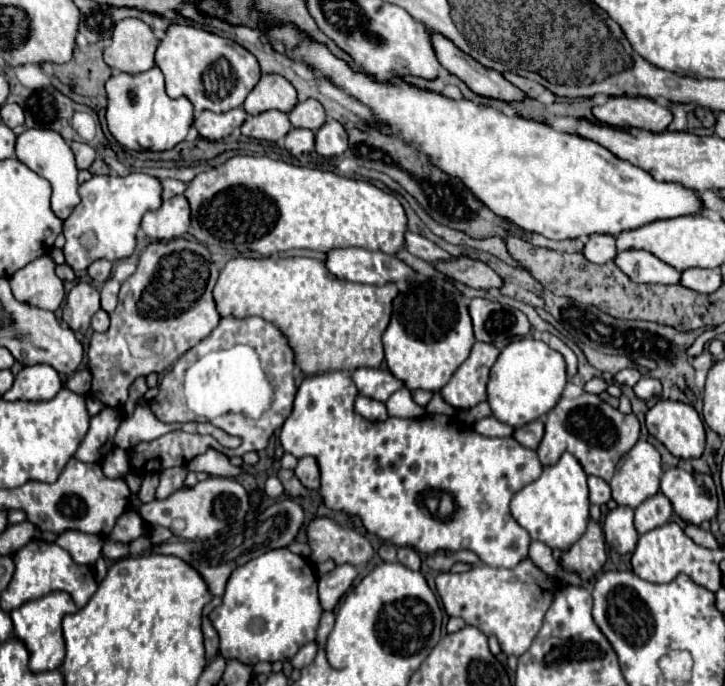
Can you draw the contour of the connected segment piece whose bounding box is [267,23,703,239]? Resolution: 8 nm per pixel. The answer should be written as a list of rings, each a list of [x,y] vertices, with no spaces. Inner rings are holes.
[[[289,23],[283,27],[271,27],[267,31],[267,37],[275,43],[283,43],[285,55],[293,55],[295,59],[309,63],[317,73],[325,75],[347,95],[371,107],[377,119],[385,123],[377,125],[381,131],[401,133],[405,141],[413,141],[415,145],[419,145],[421,151],[429,155],[429,159],[439,169],[461,177],[461,181],[465,181],[465,185],[469,185],[469,189],[473,189],[473,193],[477,193],[477,197],[485,201],[485,205],[489,205],[493,213],[497,213],[499,217],[509,217],[509,221],[525,231],[535,231],[547,239],[577,239],[595,233],[619,235],[623,231],[639,229],[659,219],[675,219],[681,215],[697,215],[703,211],[703,201],[697,191],[687,189],[681,183],[655,181],[641,167],[615,157],[611,151],[585,137],[559,133],[553,127],[531,119],[507,117],[493,107],[475,107],[475,103],[467,99],[453,101],[437,93],[421,91],[413,85],[403,83],[401,79],[395,83],[371,81],[367,75],[355,73],[345,61],[337,59],[325,45],[307,39],[295,29],[295,25]]]

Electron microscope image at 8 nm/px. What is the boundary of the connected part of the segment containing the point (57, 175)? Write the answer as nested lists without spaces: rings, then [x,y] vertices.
[[[27,129],[17,137],[17,159],[27,165],[31,171],[41,175],[51,183],[53,195],[51,195],[51,211],[59,219],[67,219],[71,211],[79,205],[79,193],[77,193],[77,167],[75,167],[75,157],[71,147],[65,143],[65,139],[53,131],[53,129]]]

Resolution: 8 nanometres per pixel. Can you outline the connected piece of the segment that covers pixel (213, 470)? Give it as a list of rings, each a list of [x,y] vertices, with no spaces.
[[[209,449],[207,453],[197,455],[193,459],[191,471],[205,471],[205,473],[219,475],[219,477],[239,477],[239,475],[245,473],[243,467],[233,467],[223,453],[217,453],[213,449]]]

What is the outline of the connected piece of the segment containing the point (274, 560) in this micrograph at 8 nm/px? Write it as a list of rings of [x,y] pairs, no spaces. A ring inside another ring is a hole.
[[[285,547],[267,551],[235,569],[227,581],[223,605],[213,609],[209,617],[221,639],[221,655],[255,665],[257,661],[287,661],[303,645],[315,641],[321,613],[313,565]]]

